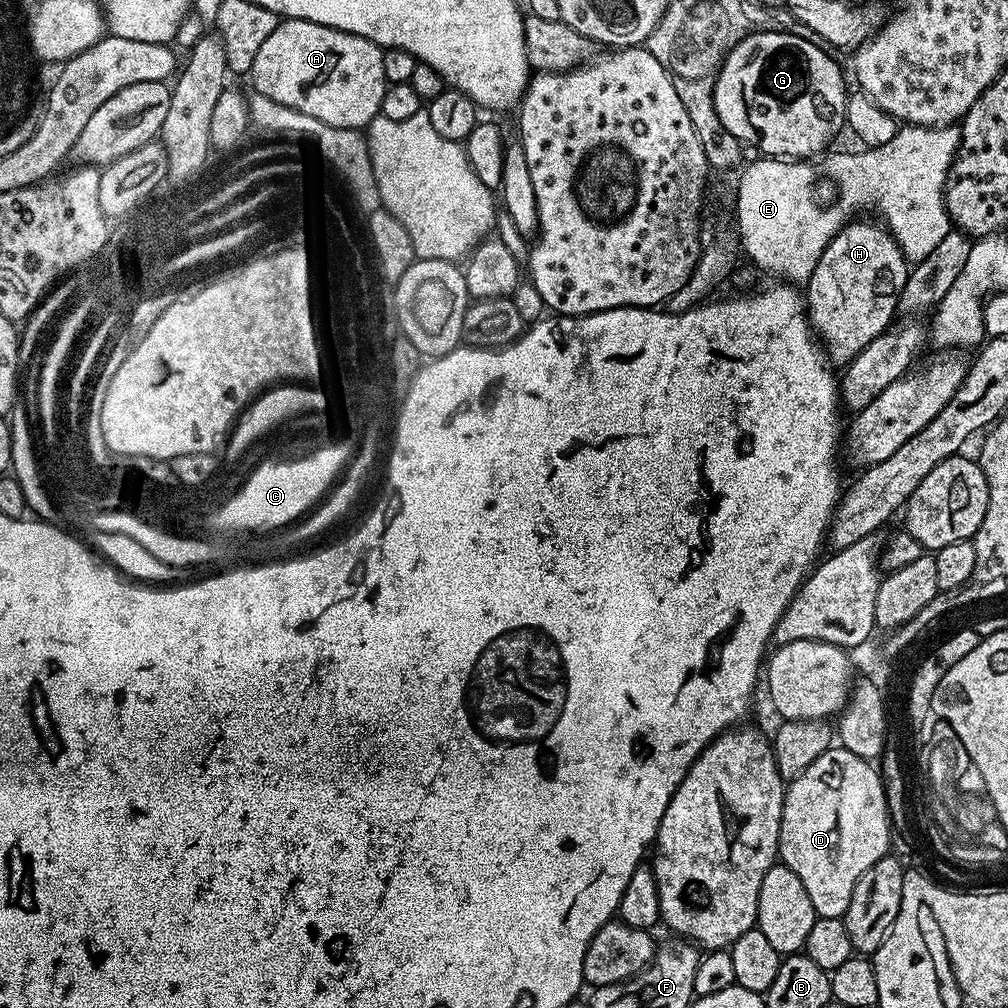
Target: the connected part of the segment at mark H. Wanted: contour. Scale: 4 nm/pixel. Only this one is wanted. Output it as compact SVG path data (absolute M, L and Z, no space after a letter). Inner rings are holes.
M856 218L841 228L840 233L826 246L822 258L814 266L814 274L806 282L806 315L819 343L833 365L847 366L863 348L870 346L897 319L900 295L910 271L898 242L883 223L871 224L871 219Z

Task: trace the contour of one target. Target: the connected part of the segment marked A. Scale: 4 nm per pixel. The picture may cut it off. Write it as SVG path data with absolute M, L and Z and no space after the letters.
M284 18L277 23L274 34L270 34L270 38L266 38L266 42L262 42L258 49L250 73L251 87L266 94L266 98L274 98L274 102L282 106L290 106L294 110L302 110L302 114L310 114L310 118L318 118L318 122L326 122L339 128L364 130L375 116L380 115L382 94L386 94L389 86L386 70L382 70L383 57L383 48L358 34L322 26L309 20Z

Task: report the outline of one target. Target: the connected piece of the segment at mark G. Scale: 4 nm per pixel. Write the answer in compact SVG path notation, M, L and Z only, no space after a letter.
M751 32L728 51L712 88L718 122L745 145L757 144L768 158L812 156L822 151L840 131L845 131L850 95L850 89L844 85L843 70L823 50L815 39L806 36Z

